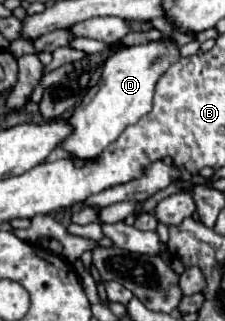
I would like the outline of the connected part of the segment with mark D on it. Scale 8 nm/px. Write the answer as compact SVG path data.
M149 42L139 46L119 48L103 66L103 74L97 84L83 96L81 104L69 116L73 132L59 144L75 158L97 158L107 144L119 138L119 134L143 118L151 110L153 88L161 74L179 60L179 46L175 42Z

